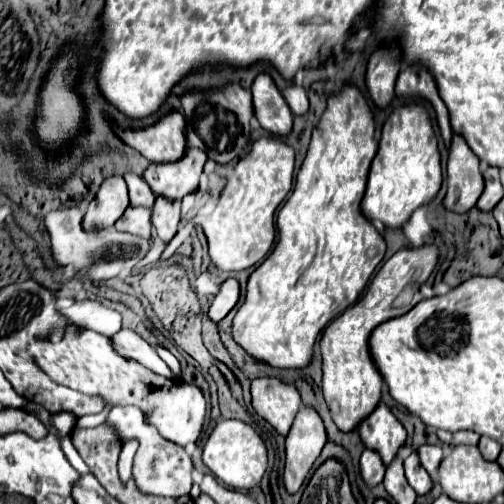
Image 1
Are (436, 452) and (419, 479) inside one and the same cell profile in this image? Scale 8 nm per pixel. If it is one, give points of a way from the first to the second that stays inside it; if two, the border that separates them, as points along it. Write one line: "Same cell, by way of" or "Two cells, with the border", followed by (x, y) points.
Two cells, with the border (415, 452), (417, 453), (417, 456), (419, 456), (420, 465), (424, 467), (424, 469), (430, 474), (430, 477), (433, 479), (433, 482)

